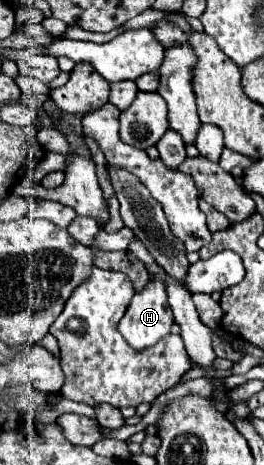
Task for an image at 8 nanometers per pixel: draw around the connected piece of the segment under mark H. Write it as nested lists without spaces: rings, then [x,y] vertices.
[[[150,277],[146,287],[134,293],[118,331],[130,347],[142,351],[170,333],[174,317],[166,301],[166,285],[160,277]]]

